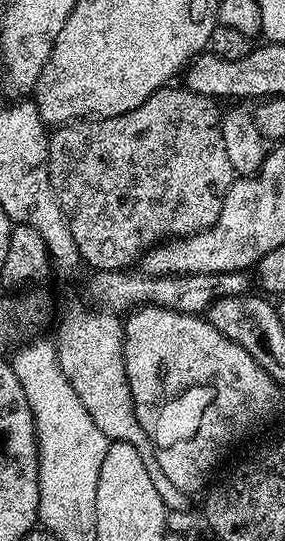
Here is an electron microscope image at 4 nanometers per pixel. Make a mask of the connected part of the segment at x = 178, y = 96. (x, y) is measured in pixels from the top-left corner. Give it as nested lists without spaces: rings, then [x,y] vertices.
[[[168,84],[163,89],[153,92],[145,104],[125,112],[121,116],[112,118],[96,118],[94,120],[76,120],[65,126],[52,129],[47,143],[47,171],[49,172],[49,184],[55,193],[57,204],[61,208],[63,217],[67,219],[69,228],[73,232],[73,240],[79,249],[79,257],[84,263],[88,262],[92,271],[122,270],[128,268],[142,259],[144,253],[152,246],[161,242],[164,236],[186,236],[200,234],[203,230],[209,230],[219,219],[219,213],[223,211],[223,201],[229,192],[232,182],[237,175],[233,164],[229,164],[229,155],[225,153],[225,136],[221,136],[221,106],[214,98],[206,98],[197,92],[188,90],[182,85]]]

